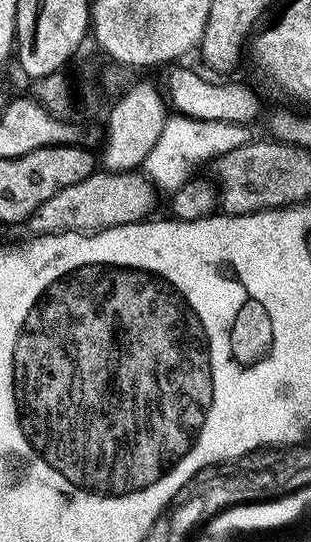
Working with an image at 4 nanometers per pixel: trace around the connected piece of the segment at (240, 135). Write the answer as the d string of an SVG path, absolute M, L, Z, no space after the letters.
M183 114L168 116L160 138L143 160L141 171L160 192L166 191L166 194L172 195L190 179L193 173L191 167L208 164L237 147L247 145L253 137L249 132L248 126L230 124L228 121L198 120Z

